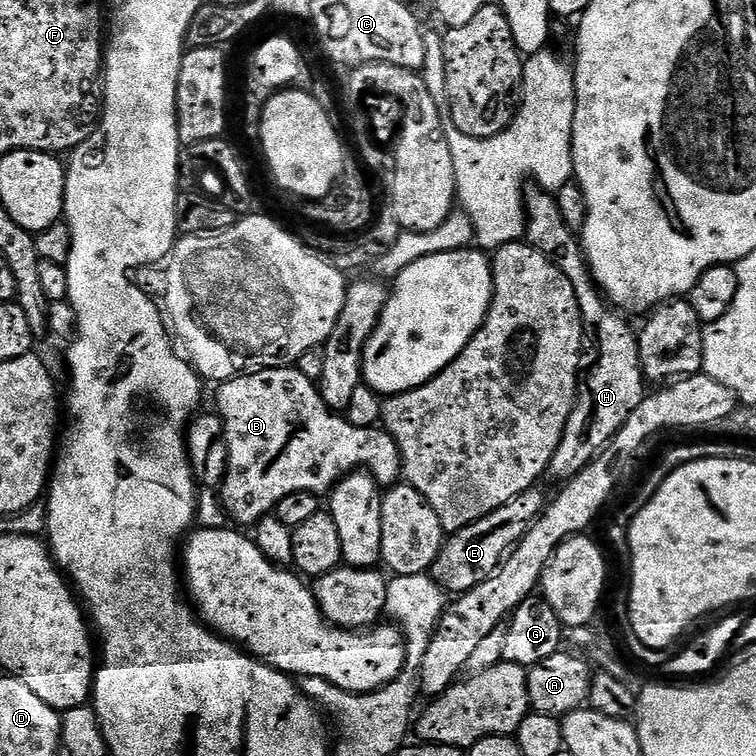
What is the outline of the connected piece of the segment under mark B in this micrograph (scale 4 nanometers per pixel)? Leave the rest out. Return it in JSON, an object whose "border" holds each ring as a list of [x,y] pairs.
{"border":[[[295,366],[261,368],[258,372],[245,372],[242,376],[236,376],[232,380],[223,381],[219,385],[219,388],[220,393],[216,396],[217,406],[215,405],[215,407],[218,409],[219,416],[224,420],[224,437],[228,443],[228,469],[226,470],[226,478],[218,491],[221,500],[224,502],[224,508],[233,521],[237,520],[240,524],[255,526],[265,516],[275,513],[278,502],[282,502],[282,498],[286,498],[286,494],[294,494],[295,492],[331,493],[339,480],[343,480],[345,476],[350,476],[357,470],[367,470],[371,475],[376,477],[376,483],[381,486],[391,486],[401,479],[402,465],[400,463],[400,451],[392,435],[381,430],[379,427],[359,428],[358,426],[350,426],[350,422],[343,415],[328,409],[326,402],[320,397],[319,387],[317,387],[313,380],[301,374]]]}

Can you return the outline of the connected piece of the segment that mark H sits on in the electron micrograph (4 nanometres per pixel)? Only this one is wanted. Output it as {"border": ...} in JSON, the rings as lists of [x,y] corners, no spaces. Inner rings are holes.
{"border":[[[532,182],[523,189],[523,201],[527,243],[546,254],[546,258],[550,258],[550,262],[554,262],[558,270],[570,278],[570,286],[574,286],[574,294],[578,294],[578,310],[584,323],[584,365],[576,386],[576,404],[547,471],[549,477],[567,482],[607,448],[614,434],[622,430],[626,418],[638,410],[638,402],[642,402],[646,395],[646,381],[640,365],[637,333],[634,328],[632,332],[631,326],[624,321],[627,319],[609,303],[597,286],[592,271],[588,269],[581,241],[577,233],[566,226],[555,195]]]}

